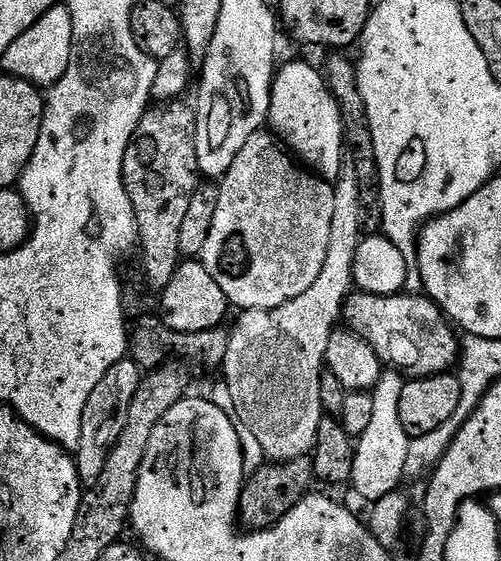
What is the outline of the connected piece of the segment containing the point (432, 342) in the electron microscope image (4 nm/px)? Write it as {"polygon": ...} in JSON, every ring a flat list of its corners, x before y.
{"polygon":[[355,291,343,302,342,320,346,328,369,343,384,366,411,379,436,377,456,368,460,357,460,338,455,337,452,322,430,297,415,296,419,295,378,297]]}

